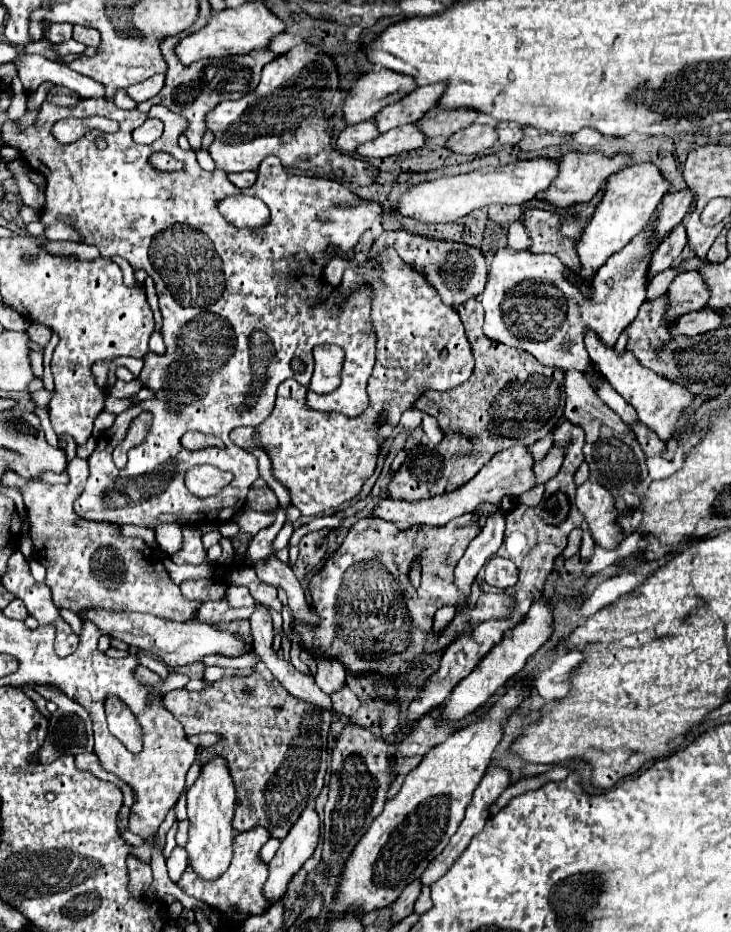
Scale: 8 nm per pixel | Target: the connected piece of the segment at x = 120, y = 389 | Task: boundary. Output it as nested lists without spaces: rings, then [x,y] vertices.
[[[116,381],[116,385],[114,385],[114,395],[118,397],[118,399],[124,399],[124,397],[130,397],[130,395],[134,395],[136,391],[140,391],[142,389],[142,385],[140,383],[134,383],[134,381],[130,381],[130,383],[126,383],[126,381]]]

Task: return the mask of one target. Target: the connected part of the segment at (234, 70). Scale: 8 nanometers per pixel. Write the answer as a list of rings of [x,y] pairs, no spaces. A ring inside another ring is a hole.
[[[200,1],[200,17],[198,21],[182,31],[182,33],[174,36],[167,37],[164,43],[161,43],[160,48],[164,53],[164,59],[168,63],[168,71],[166,71],[166,85],[164,89],[154,97],[148,99],[146,103],[136,103],[136,109],[140,109],[142,113],[148,113],[148,109],[152,105],[166,105],[172,113],[180,113],[188,119],[188,129],[186,129],[186,137],[192,145],[194,151],[198,151],[202,147],[202,137],[206,133],[206,115],[208,111],[218,105],[224,99],[240,99],[244,95],[248,95],[250,91],[256,89],[256,85],[260,83],[260,71],[266,63],[270,63],[274,59],[274,53],[270,49],[262,49],[262,51],[252,51],[244,57],[232,57],[232,59],[202,59],[198,63],[192,63],[190,67],[182,67],[182,63],[178,63],[178,55],[174,55],[174,43],[186,35],[190,35],[198,28],[204,27],[212,17],[212,7],[208,1]]]

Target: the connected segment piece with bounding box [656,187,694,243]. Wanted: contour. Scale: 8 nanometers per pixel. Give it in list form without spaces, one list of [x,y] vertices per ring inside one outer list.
[[[690,187],[664,195],[664,199],[660,203],[660,209],[658,209],[658,221],[656,221],[656,239],[658,239],[658,243],[664,239],[664,235],[672,227],[682,223],[684,215],[690,213],[692,203],[694,203],[694,193],[690,191]]]

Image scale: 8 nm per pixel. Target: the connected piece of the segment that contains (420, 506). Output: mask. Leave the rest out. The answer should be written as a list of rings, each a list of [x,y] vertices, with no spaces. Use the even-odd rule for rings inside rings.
[[[510,447],[504,449],[500,453],[496,453],[480,471],[474,479],[470,479],[466,485],[462,485],[460,489],[446,493],[446,495],[436,495],[436,497],[428,497],[416,503],[408,503],[408,501],[390,501],[384,499],[380,501],[372,515],[386,519],[386,521],[394,521],[400,529],[406,529],[410,525],[446,525],[448,521],[464,515],[464,513],[474,513],[476,507],[484,501],[492,503],[492,505],[500,505],[504,495],[522,495],[528,489],[534,487],[534,473],[532,473],[532,457],[526,451],[526,447]]]

